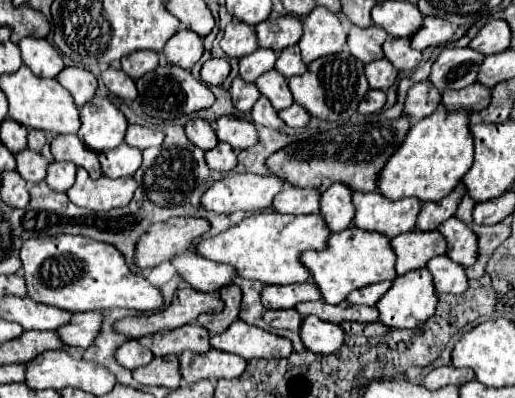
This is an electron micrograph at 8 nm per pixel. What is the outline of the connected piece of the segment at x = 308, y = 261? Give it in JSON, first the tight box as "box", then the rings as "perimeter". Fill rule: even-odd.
{"box":[301,226,397,304],"perimeter":[[[353,226],[339,234],[331,234],[323,250],[303,252],[301,262],[311,272],[311,278],[327,304],[343,302],[351,290],[357,290],[361,286],[397,278],[393,270],[395,252],[391,250],[389,240],[381,234],[367,234],[365,230],[355,230]]]}

